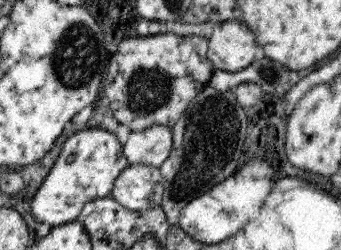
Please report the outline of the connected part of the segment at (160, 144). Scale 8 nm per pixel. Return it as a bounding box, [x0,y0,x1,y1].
[123,125,171,167]

